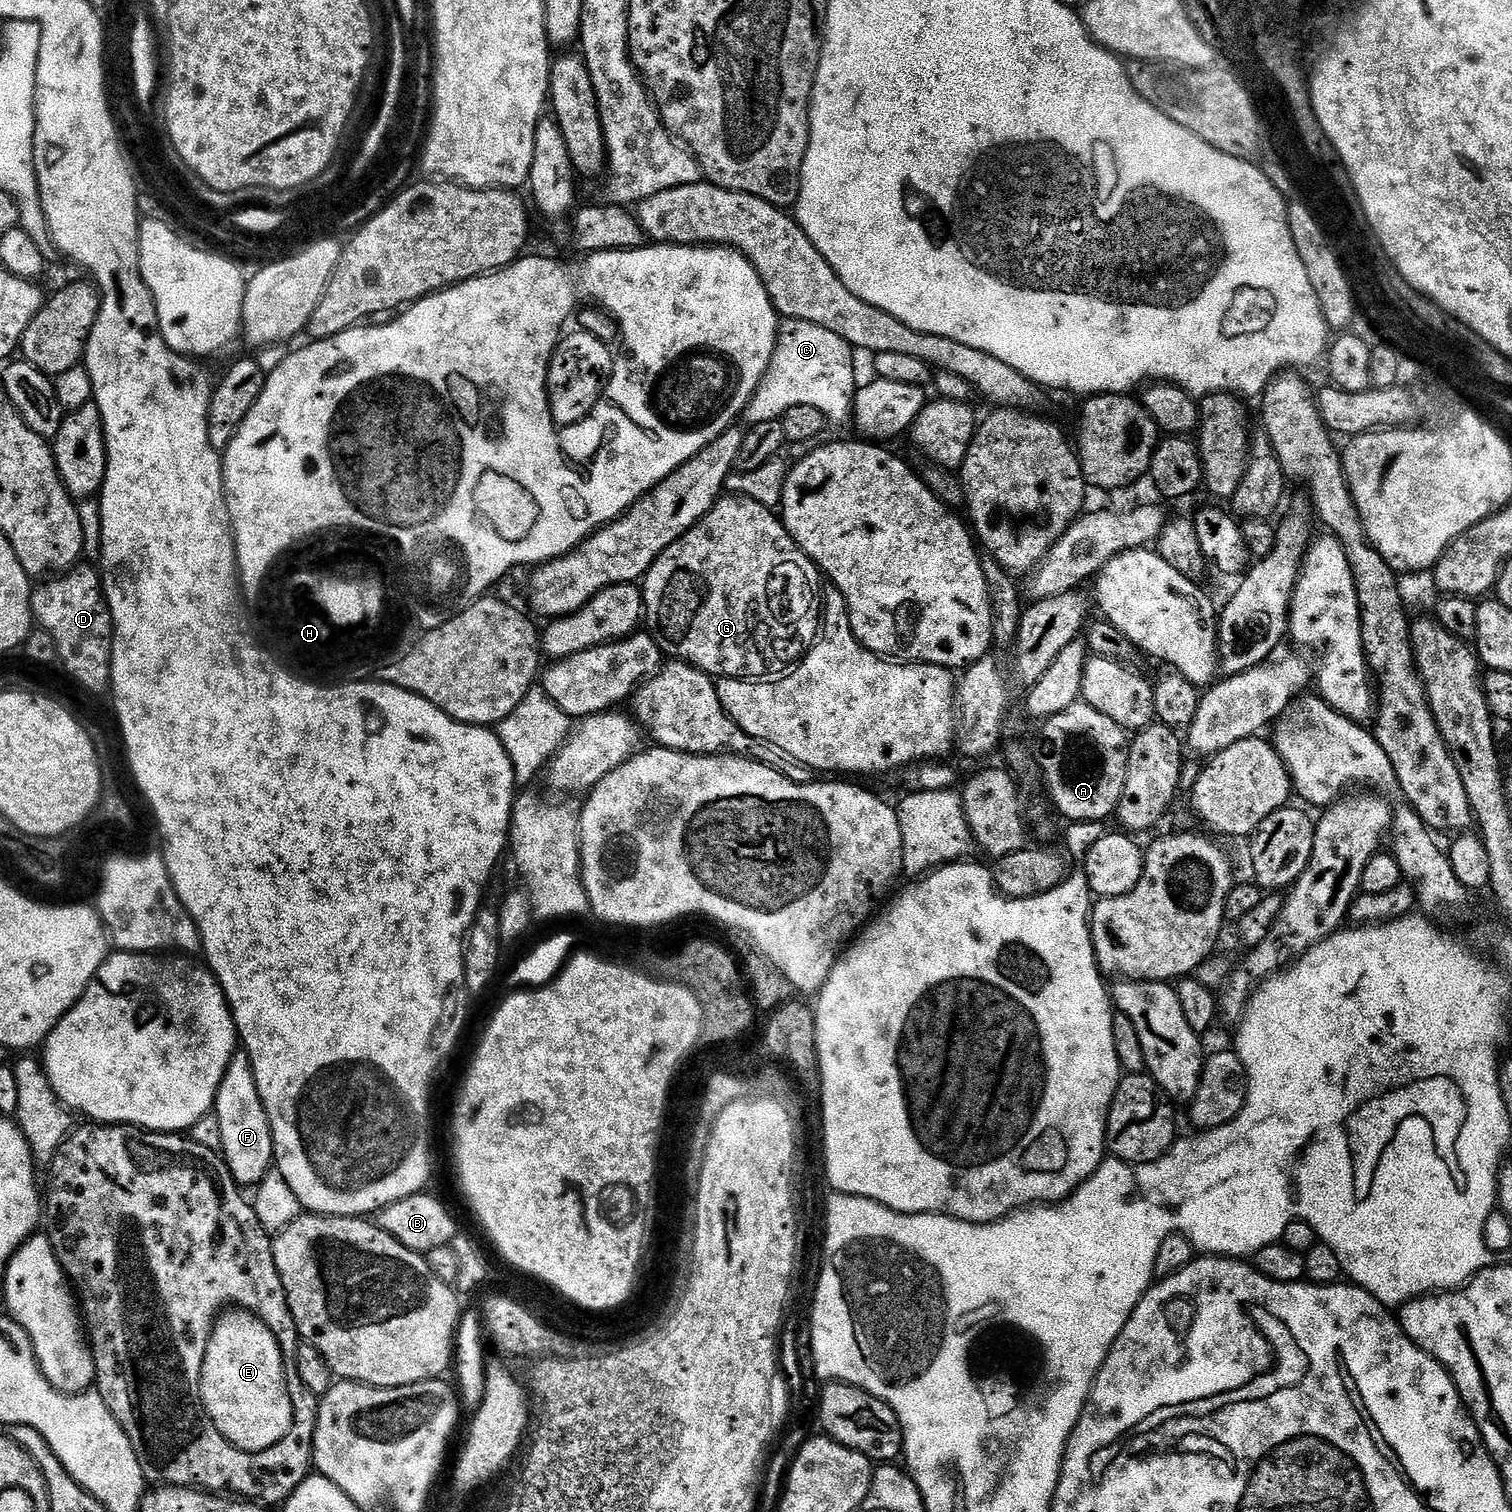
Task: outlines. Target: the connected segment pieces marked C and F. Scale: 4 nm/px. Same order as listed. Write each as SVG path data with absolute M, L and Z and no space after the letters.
M781 319L776 334L776 348L772 361L758 389L758 398L750 404L754 415L768 416L771 412L783 414L790 406L814 406L821 408L825 417L836 424L852 420L854 397L858 387L852 360L848 357L849 345L838 334L830 334L826 326L818 326L805 320Z
M240 1050L228 1063L220 1089L216 1091L214 1114L218 1118L218 1126L222 1130L222 1146L220 1152L228 1172L237 1185L256 1186L274 1164L274 1142L268 1115L264 1109L262 1098L258 1094L258 1086L254 1082L252 1063L248 1061L247 1052Z

